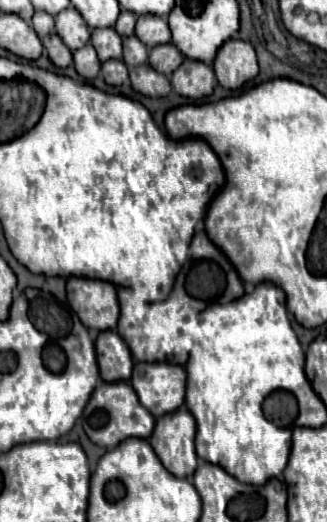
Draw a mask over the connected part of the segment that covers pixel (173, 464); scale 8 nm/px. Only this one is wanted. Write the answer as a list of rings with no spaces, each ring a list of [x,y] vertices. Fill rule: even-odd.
[[[186,407],[162,415],[156,419],[154,433],[150,437],[150,445],[154,447],[158,459],[172,475],[180,479],[190,479],[196,471],[198,457],[194,451],[194,435],[196,423]]]

